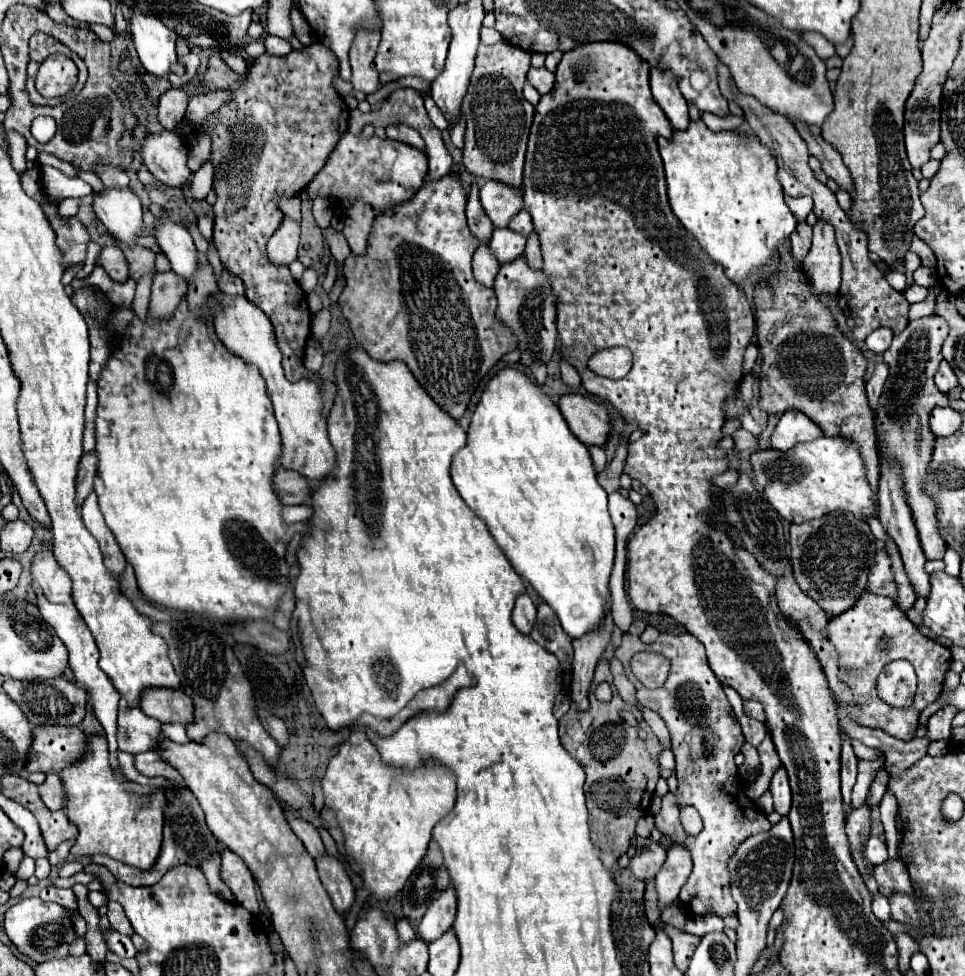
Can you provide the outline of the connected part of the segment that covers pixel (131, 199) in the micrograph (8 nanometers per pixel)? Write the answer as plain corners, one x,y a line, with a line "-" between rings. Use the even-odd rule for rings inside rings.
106,188
100,194
94,194
94,212
116,242
132,248
136,246
144,224
142,224
142,206
138,196
126,190

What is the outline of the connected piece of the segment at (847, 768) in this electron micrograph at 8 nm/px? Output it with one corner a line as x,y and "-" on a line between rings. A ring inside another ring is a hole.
842,744
842,798
844,798
844,806
852,808
852,788
856,784
856,764
858,758
852,750
850,744

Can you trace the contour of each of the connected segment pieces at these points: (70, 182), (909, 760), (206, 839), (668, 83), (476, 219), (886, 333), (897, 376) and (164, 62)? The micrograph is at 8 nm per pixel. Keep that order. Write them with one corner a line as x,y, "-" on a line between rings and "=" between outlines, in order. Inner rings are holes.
52,166
42,168
44,192
54,198
82,198
92,194
92,188
80,178
68,178
=
866,726
848,728
848,732
852,732
852,736
856,736
856,740
860,740
862,744
878,748
886,754
886,770
890,776
904,774
912,764
916,764
922,756
928,754
928,746
930,746
928,736
902,742
902,740
888,736
882,730
872,730
=
166,786
162,788
164,796
166,796
166,804
164,804
164,842
162,842
162,850
160,856
156,860
156,864
152,866
152,870
148,872
140,872
136,868
130,868
126,864
120,864
116,860
108,860
108,856
96,856
92,858
92,862
106,866
116,880
124,882
124,884
132,884
132,886
152,886
156,884
164,872
172,870
174,866
180,864
188,864
192,858
196,858
198,862
202,862
202,856
212,856
218,852
220,842
214,838
214,834
208,830
206,822
204,822
204,812
196,800
196,796
186,788
186,786
=
650,72
650,88
652,88
654,100
668,116
672,128
686,130
690,124
688,104
680,96
680,90
676,88
676,82
672,80
672,76
660,76
660,72
=
476,184
472,186
472,190
470,190
470,194
468,194
466,216
468,216
468,228
470,228
470,232
478,238
480,244
488,244
494,228
492,228
492,222
488,222
488,216
486,216
486,212
484,212
482,206
480,206
478,186
476,186
=
878,328
876,332
872,332
864,342
868,346
868,350
872,352
884,352
892,340
892,330
890,328
=
940,316
912,320
904,332
894,336
890,348
882,354
884,362
888,362
890,378
884,386
884,394
880,396
876,408
876,434
880,438
880,454
886,462
894,462
902,468
902,490
906,496
906,504
912,512
926,560
938,560
946,552
946,542
938,530
936,502
922,488
922,484
926,482
926,470
932,460
932,448
936,442
936,436
928,426
928,418
932,408
948,406
948,398
934,384
934,374
942,362
940,348
946,336
948,324
=
142,12
130,14
132,40
144,70
156,78
168,78
170,64
176,62
176,34
160,24
156,16
144,16

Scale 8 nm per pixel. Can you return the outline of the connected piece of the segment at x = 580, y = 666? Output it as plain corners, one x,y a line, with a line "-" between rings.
612,618
604,620
604,628
600,632
592,632
592,636
584,636
580,640
574,640
574,664
572,664
572,684
570,684
570,696
578,712
588,710
588,688
594,678
594,668
600,660
600,654
604,652
610,632
614,628

